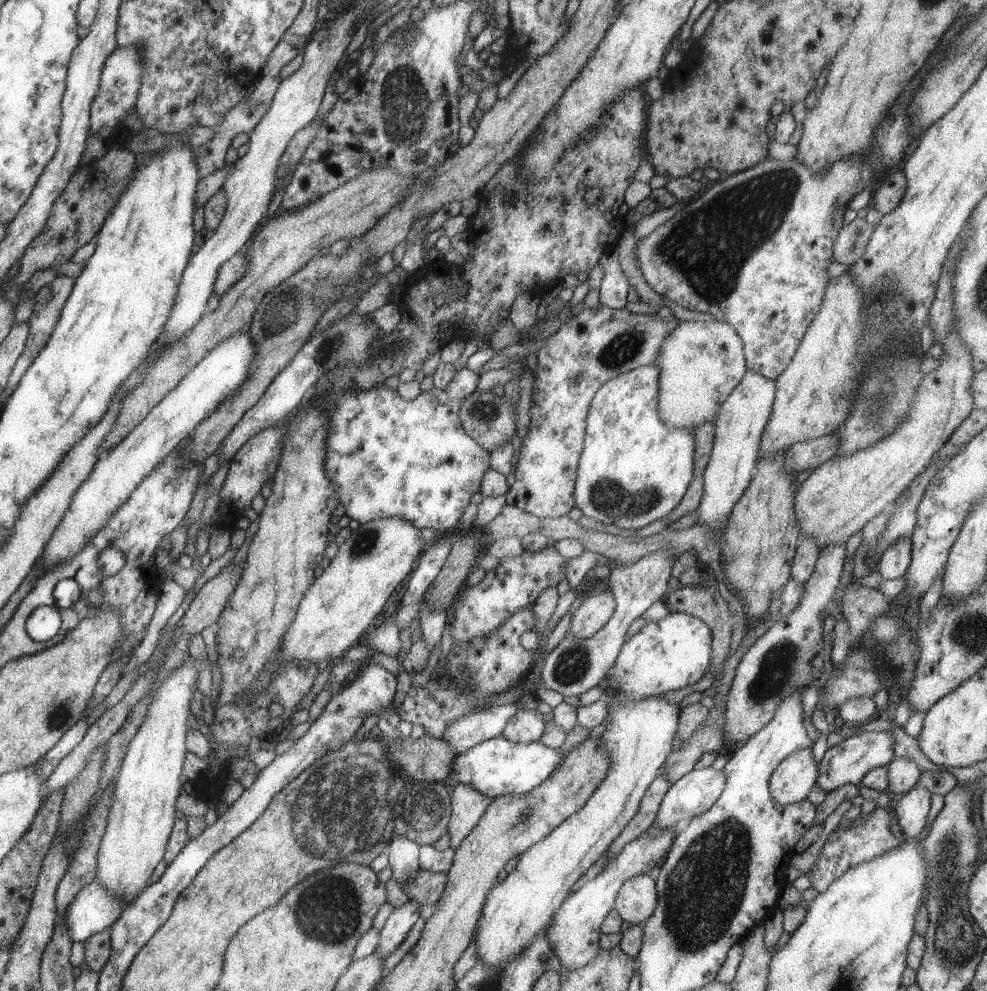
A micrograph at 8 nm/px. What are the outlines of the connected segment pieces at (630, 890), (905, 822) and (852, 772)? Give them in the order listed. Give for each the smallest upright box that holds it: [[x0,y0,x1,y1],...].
[[615,874,657,925],[892,784,931,836],[817,729,894,793]]

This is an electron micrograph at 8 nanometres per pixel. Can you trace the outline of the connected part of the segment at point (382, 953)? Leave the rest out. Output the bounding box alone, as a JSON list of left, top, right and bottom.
[376,900,420,960]

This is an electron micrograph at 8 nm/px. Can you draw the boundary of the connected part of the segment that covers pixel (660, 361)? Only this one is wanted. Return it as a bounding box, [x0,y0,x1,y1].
[655,319,748,430]

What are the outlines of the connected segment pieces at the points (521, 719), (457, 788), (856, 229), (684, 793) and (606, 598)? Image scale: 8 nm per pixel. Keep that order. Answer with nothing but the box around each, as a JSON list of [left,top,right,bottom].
[[501,709,544,743],[447,782,492,850],[834,214,874,267],[653,767,726,835],[564,592,616,639]]

